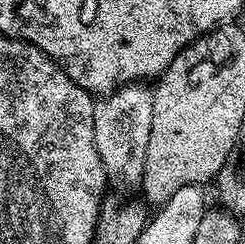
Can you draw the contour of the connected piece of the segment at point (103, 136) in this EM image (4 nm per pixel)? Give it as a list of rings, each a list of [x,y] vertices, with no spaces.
[[[146,84],[122,85],[120,89],[100,96],[93,111],[93,139],[97,143],[97,155],[105,167],[108,178],[119,185],[138,186],[145,171],[145,150],[149,148],[149,130],[153,128],[153,92]]]

